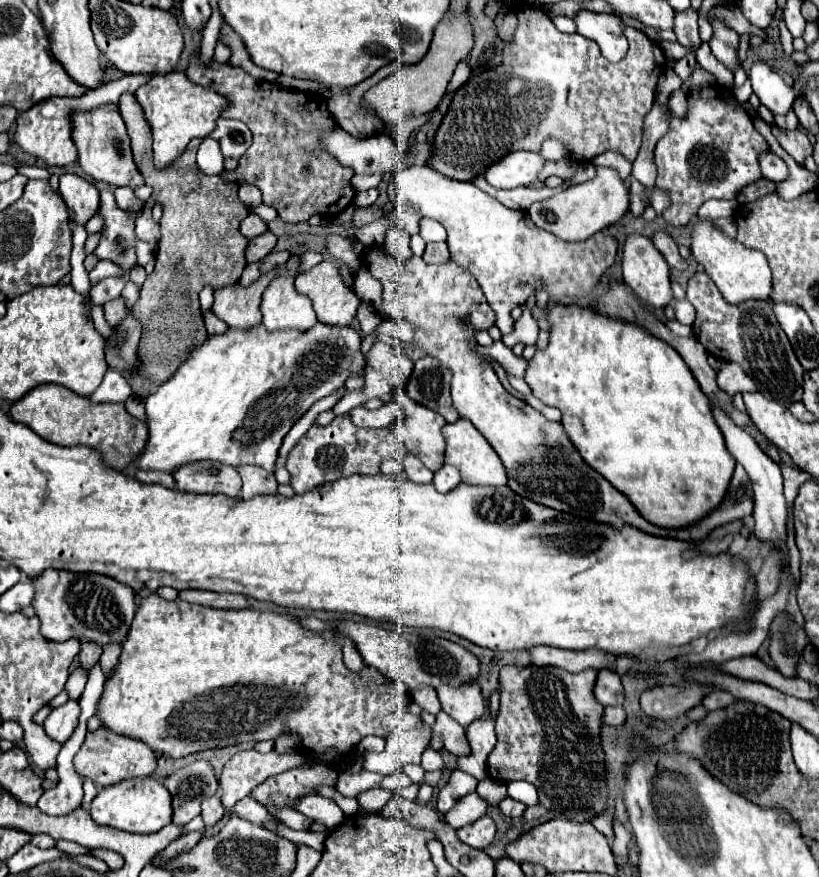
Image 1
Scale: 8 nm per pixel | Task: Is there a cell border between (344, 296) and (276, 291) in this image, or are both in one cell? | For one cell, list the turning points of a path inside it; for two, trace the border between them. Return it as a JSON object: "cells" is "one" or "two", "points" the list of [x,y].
{"cells":"two","points":[[299,273],[298,276],[295,278],[295,288],[298,292],[307,295],[312,300],[313,310],[316,312],[317,320]]}

